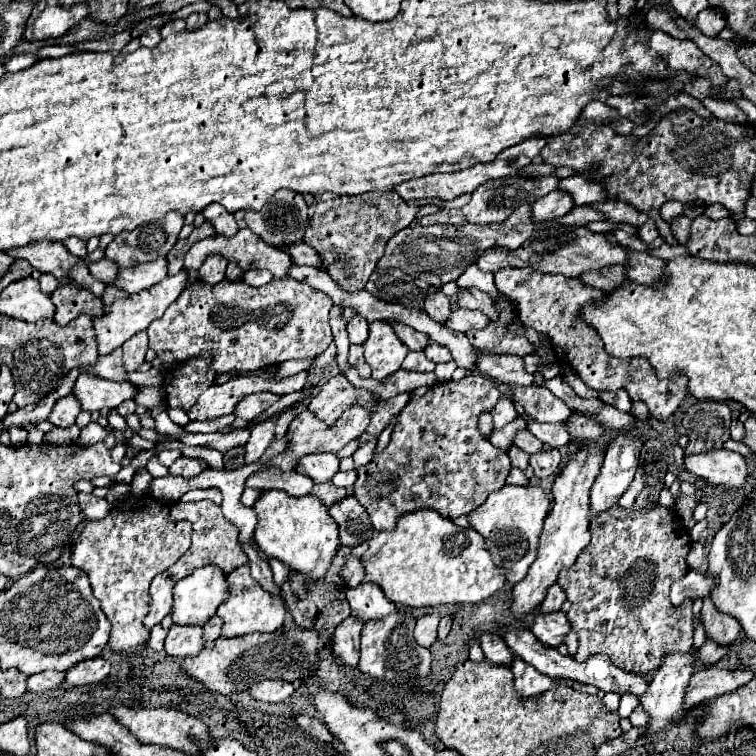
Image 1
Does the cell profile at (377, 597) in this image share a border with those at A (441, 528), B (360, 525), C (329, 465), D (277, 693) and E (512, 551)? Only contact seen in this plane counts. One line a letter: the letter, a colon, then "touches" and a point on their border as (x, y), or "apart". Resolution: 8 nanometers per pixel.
A: touches (382, 590)
B: apart
C: apart
D: apart
E: apart

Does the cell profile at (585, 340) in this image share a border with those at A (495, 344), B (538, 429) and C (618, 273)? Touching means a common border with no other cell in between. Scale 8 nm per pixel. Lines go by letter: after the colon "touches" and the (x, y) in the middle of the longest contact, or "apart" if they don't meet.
A: touches (515, 305)
B: apart
C: touches (589, 285)

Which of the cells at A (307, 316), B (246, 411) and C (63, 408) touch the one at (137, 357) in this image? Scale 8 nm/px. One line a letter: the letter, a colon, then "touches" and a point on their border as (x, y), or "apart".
A: touches (148, 338)
B: apart
C: apart

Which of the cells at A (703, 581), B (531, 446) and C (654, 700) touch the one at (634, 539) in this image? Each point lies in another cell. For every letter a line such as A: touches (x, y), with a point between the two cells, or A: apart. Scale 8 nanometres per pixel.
A: touches (670, 591)
B: apart
C: touches (666, 654)

